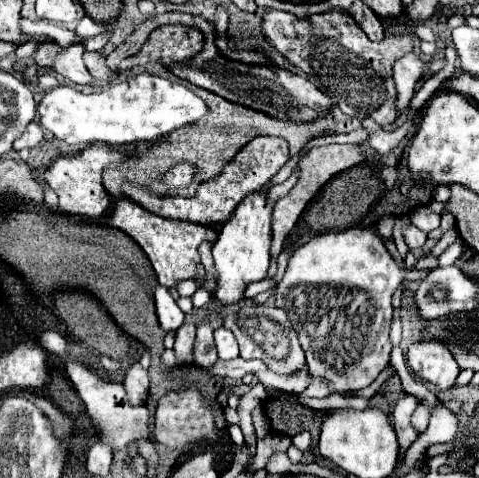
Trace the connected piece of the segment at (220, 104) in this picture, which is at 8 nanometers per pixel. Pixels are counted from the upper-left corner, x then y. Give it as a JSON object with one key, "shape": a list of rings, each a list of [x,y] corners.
{"shape":[[[189,85],[189,89],[193,89],[195,95],[199,95],[211,109],[211,115],[193,123],[193,125],[186,125],[179,129],[179,131],[173,131],[171,135],[159,139],[159,145],[153,147],[147,155],[145,155],[145,161],[141,161],[137,165],[139,171],[149,171],[149,179],[141,179],[139,185],[153,185],[151,181],[151,175],[157,175],[159,171],[163,173],[167,169],[167,165],[171,163],[177,163],[177,161],[191,161],[197,165],[197,179],[193,177],[193,183],[191,183],[191,193],[195,195],[197,193],[197,187],[201,181],[209,181],[209,179],[215,179],[225,163],[229,163],[237,151],[251,139],[251,137],[257,137],[257,135],[281,135],[283,139],[287,139],[289,143],[289,155],[291,159],[293,157],[299,157],[299,153],[307,147],[307,143],[323,133],[329,133],[329,131],[335,131],[337,127],[337,121],[335,119],[317,119],[317,123],[289,123],[287,119],[273,119],[271,115],[261,115],[261,111],[253,111],[249,107],[241,107],[237,103],[229,103],[225,101],[223,97],[211,93],[211,91],[205,91],[205,89],[199,89],[195,85]]]}

